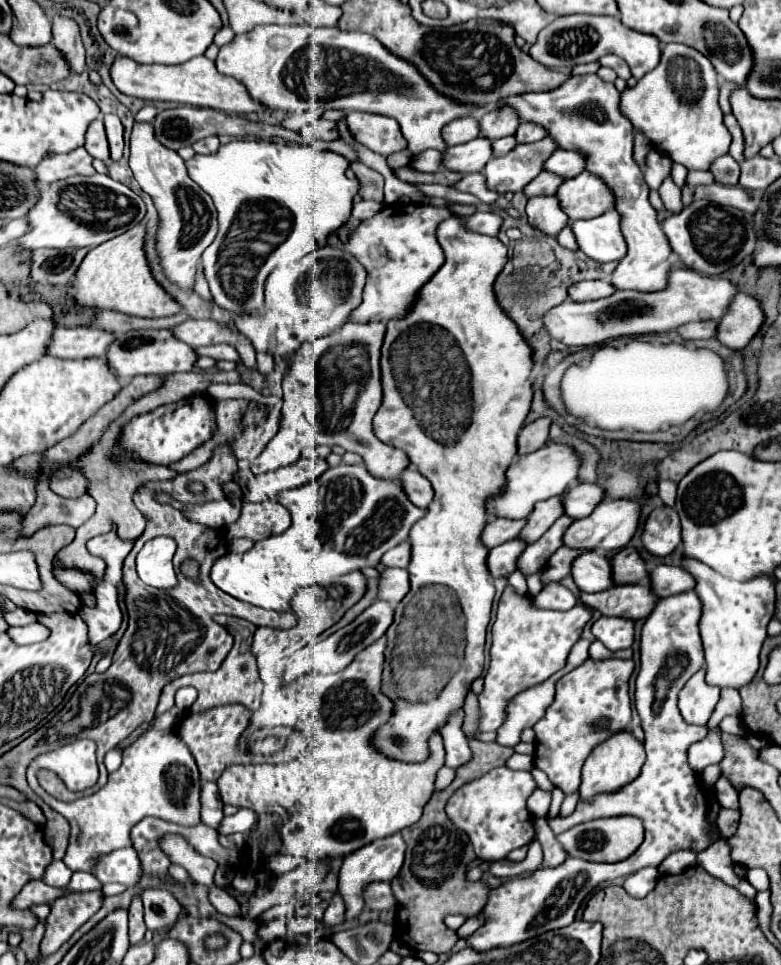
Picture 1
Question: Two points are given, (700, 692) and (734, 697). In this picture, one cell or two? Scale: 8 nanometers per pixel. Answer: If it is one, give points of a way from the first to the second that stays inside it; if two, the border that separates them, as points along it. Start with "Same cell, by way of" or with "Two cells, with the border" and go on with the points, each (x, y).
Two cells, with the border (706, 728), (708, 720), (712, 717), (712, 714), (714, 713), (714, 710), (716, 709), (718, 702), (720, 701), (721, 689)

